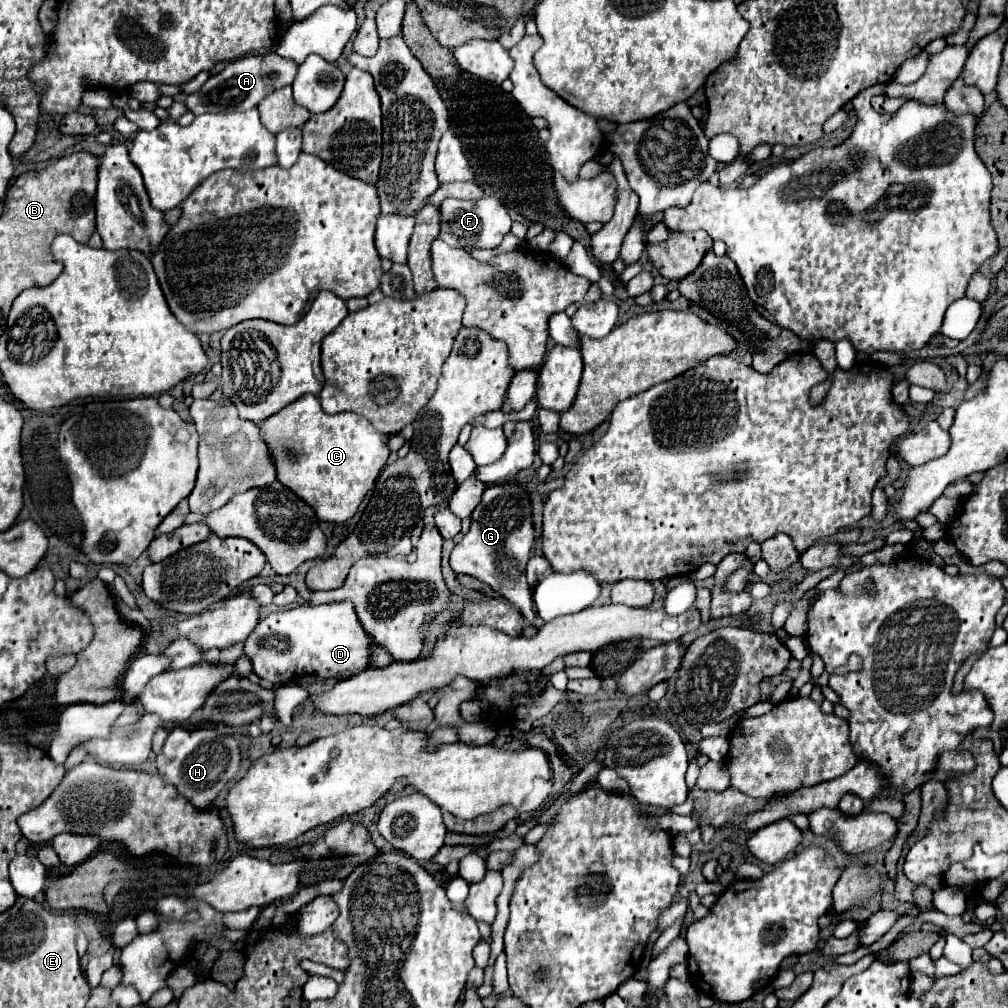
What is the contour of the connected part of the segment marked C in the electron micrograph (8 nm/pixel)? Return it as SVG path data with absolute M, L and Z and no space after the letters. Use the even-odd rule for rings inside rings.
M316 395L292 401L258 427L276 465L276 479L310 503L320 521L352 519L390 455L388 437L376 431L366 417L352 411L328 415Z

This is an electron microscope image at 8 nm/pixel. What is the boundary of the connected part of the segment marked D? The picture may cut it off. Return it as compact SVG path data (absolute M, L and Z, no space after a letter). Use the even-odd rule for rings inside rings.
M332 603L332 605L300 605L292 609L274 611L268 617L260 619L256 629L248 635L244 641L244 655L250 657L254 665L254 673L266 679L272 685L286 685L296 677L302 677L306 673L318 673L320 677L350 677L356 675L370 665L368 647L374 641L362 631L360 621L356 619L352 603Z

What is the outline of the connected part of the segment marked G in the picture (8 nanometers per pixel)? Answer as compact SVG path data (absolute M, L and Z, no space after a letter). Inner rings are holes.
M496 485L488 487L482 501L472 511L470 531L452 549L450 565L454 573L466 573L488 583L496 593L514 603L530 625L536 625L536 615L532 609L532 593L524 575L526 561L534 543L534 529L530 519L530 497L518 485Z

